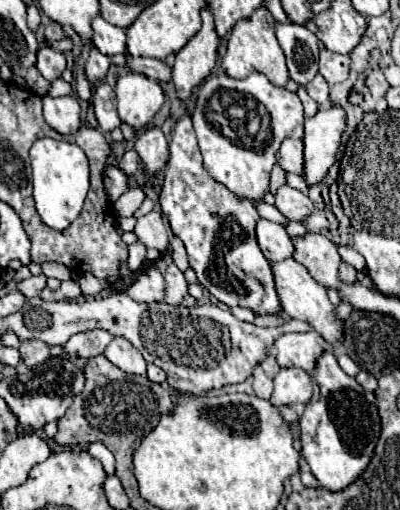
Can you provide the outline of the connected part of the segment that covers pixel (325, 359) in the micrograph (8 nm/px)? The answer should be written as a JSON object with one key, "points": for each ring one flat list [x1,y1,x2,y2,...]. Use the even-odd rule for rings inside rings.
{"points":[[331,351,317,357,313,377,319,383,321,397,317,403,307,403,305,413,299,419,301,453,323,489,341,491,357,481,373,457,377,437,381,435,377,399,339,367]]}

